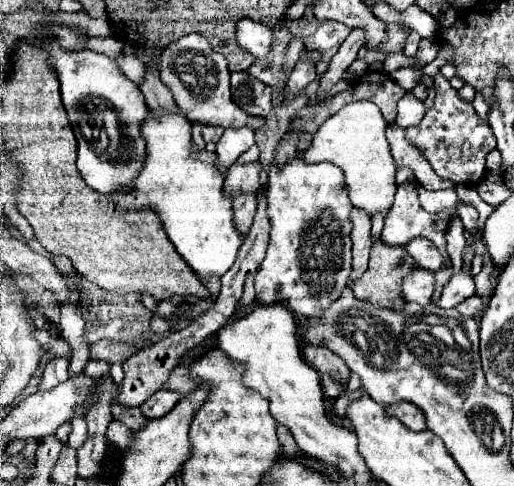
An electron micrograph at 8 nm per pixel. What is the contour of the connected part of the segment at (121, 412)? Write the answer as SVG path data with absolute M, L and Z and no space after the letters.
M113 402L113 404L111 404L111 414L113 414L115 420L123 422L123 424L129 426L131 430L133 430L133 428L141 428L141 424L145 422L145 418L141 416L141 410L139 410L139 408L127 408L127 406L119 404L119 402Z

